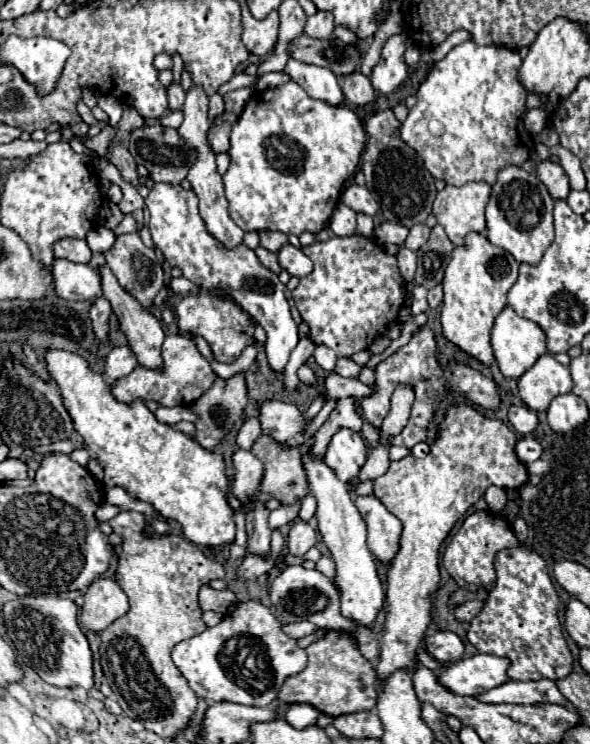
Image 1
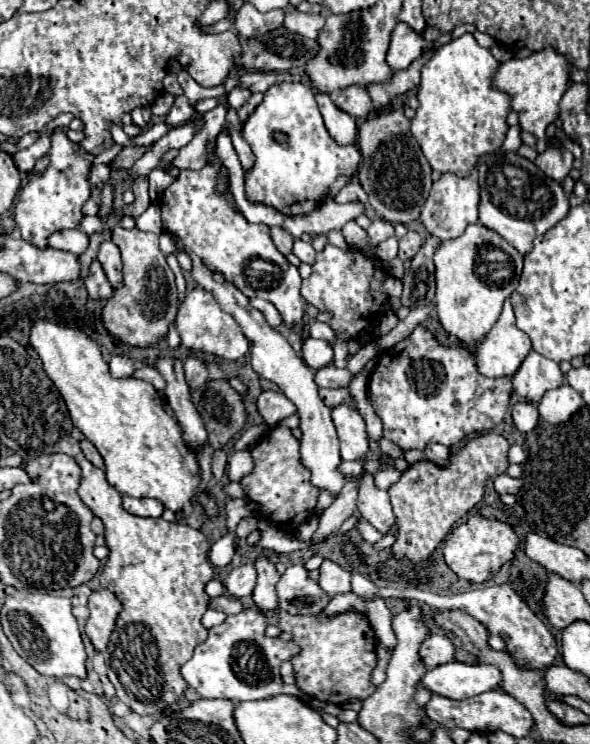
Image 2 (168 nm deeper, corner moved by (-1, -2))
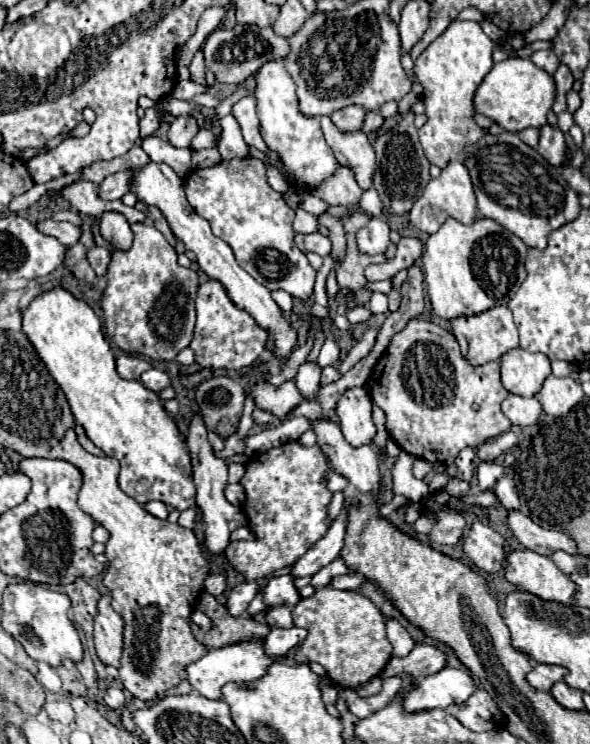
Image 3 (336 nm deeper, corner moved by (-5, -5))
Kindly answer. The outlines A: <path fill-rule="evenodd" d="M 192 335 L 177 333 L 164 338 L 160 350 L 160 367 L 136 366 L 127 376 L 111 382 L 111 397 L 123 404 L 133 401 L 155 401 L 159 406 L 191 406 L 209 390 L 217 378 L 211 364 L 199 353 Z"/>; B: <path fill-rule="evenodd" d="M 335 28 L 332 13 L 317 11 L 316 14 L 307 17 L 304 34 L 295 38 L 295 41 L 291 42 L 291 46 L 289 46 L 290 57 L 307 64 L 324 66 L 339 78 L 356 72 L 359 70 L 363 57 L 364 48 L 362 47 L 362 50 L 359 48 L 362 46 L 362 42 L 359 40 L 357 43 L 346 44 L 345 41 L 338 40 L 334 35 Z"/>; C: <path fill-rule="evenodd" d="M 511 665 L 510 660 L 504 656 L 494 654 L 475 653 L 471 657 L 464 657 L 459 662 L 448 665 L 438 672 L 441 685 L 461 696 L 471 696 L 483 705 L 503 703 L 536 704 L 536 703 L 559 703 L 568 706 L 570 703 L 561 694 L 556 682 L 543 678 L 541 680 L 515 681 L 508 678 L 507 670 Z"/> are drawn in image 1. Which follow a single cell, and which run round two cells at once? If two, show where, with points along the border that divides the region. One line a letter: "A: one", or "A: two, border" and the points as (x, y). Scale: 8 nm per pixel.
A: one
B: two, border (304, 33), (319, 39), (332, 39), (335, 37)
C: two, border (509, 680), (488, 690), (476, 693), (474, 696)

